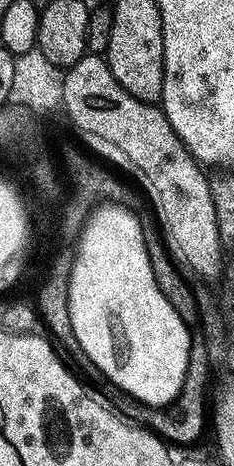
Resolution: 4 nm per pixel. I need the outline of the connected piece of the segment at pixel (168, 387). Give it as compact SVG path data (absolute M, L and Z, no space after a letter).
M102 203L91 212L86 227L81 230L77 243L74 245L74 260L72 262L71 276L68 278L68 310L69 318L72 319L73 334L77 342L81 344L81 350L92 360L92 369L105 374L107 379L117 385L120 392L127 392L141 403L147 404L150 408L166 408L177 398L181 390L181 382L185 380L185 370L191 353L191 342L193 339L192 329L181 318L181 314L174 309L171 298L162 292L161 286L157 284L157 278L153 274L153 266L150 265L149 254L146 252L145 238L142 237L141 222L138 215L120 204Z

